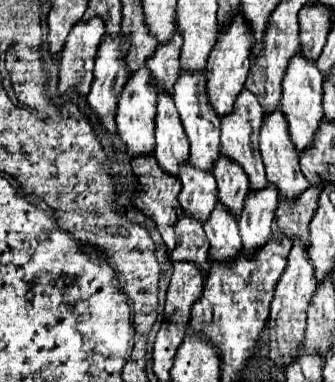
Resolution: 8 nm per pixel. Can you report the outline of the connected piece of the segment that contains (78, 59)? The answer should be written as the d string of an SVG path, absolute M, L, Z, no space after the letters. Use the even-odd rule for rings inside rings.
M94 16L88 22L78 22L72 26L66 46L62 50L60 64L60 82L58 90L64 94L68 88L76 88L80 94L90 92L90 84L94 80L92 68L102 36L106 34L104 20Z

